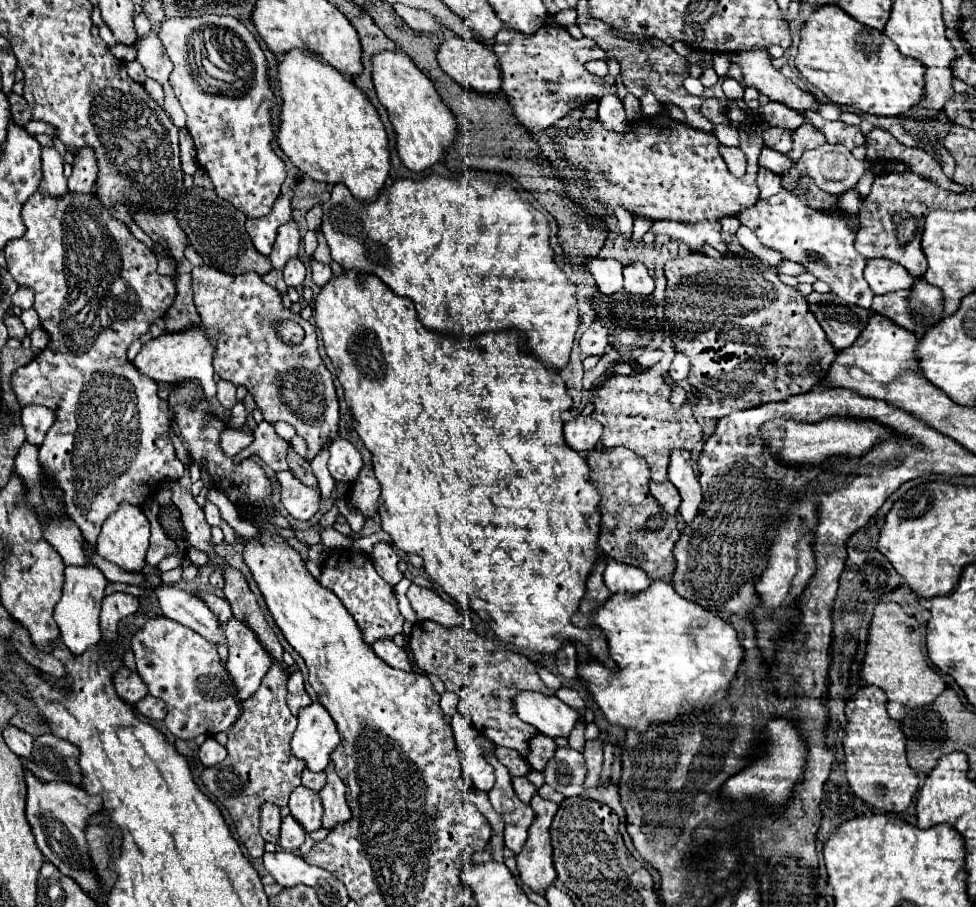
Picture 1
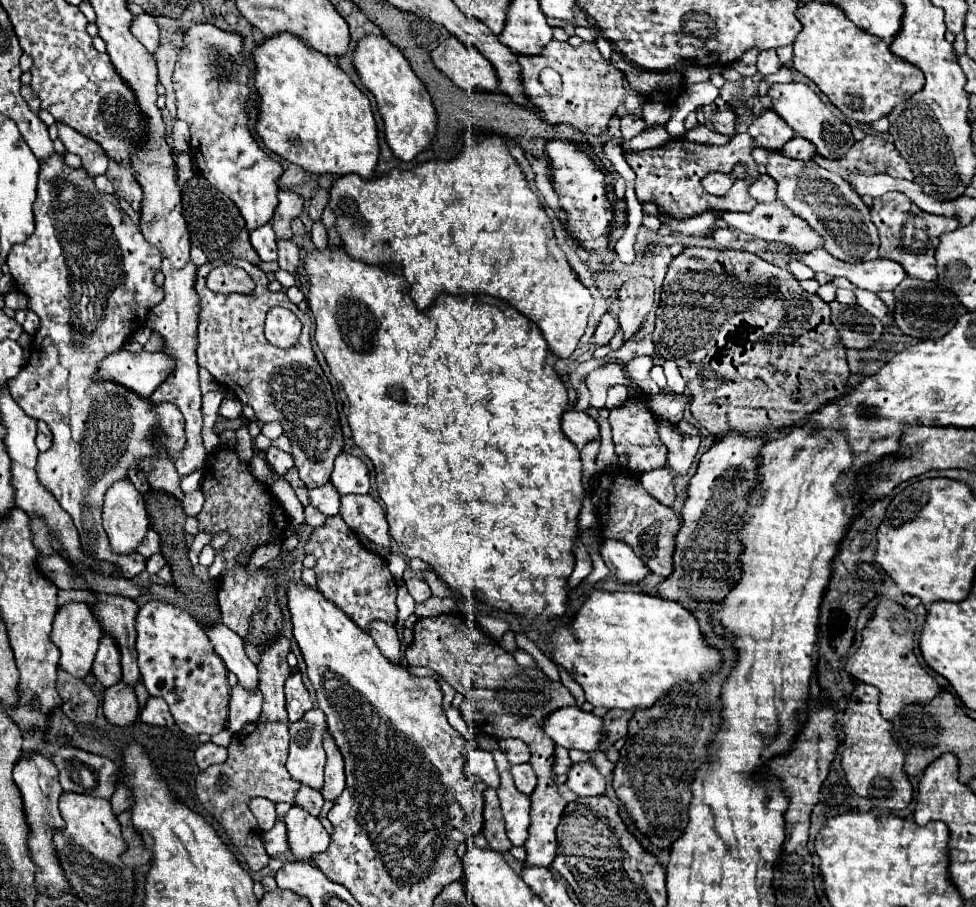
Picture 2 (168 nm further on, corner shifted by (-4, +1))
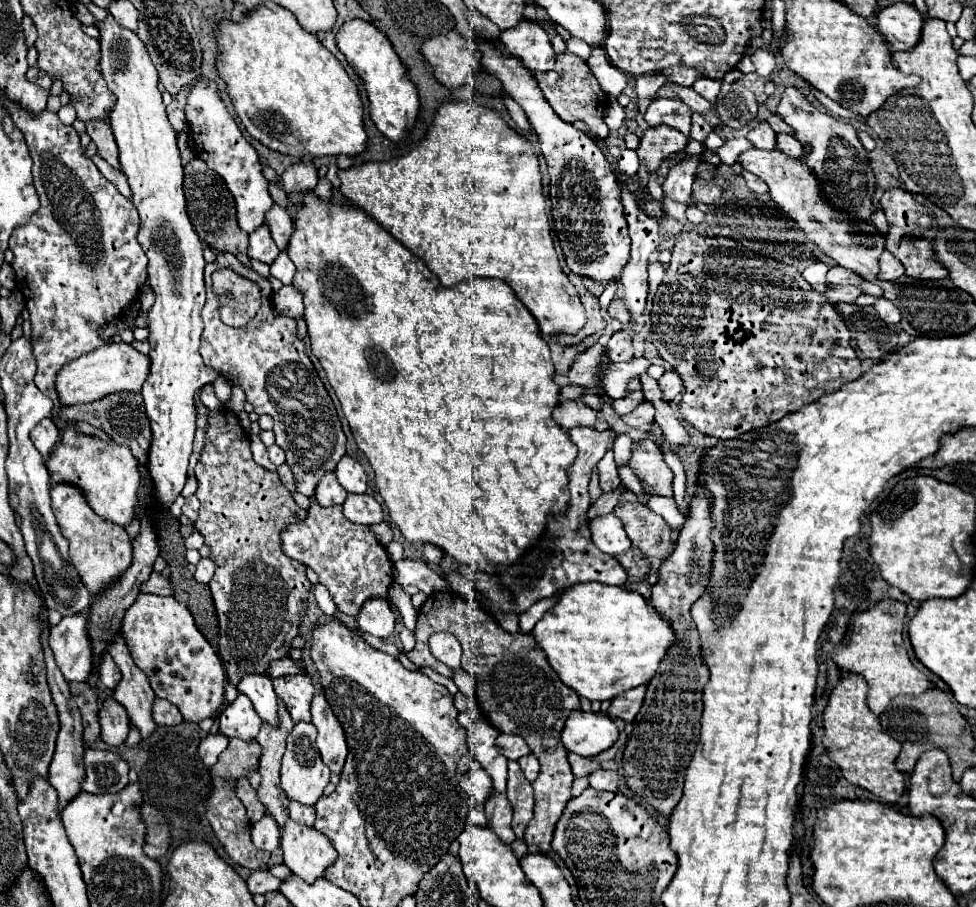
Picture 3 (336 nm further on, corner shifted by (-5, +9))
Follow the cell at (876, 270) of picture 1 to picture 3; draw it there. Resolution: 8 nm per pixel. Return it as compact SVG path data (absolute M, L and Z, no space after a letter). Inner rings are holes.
M884 251L880 255L880 273L878 273L878 281L890 281L890 279L898 279L904 275L904 265L890 253Z

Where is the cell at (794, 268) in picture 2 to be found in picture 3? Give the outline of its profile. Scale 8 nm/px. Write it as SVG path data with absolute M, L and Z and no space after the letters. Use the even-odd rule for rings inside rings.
M814 261L810 267L806 267L806 271L802 273L804 275L804 279L808 281L808 283L812 283L812 285L818 285L818 283L824 283L827 287L831 287L826 282L826 273L828 273L828 265L826 263L822 263L822 261Z

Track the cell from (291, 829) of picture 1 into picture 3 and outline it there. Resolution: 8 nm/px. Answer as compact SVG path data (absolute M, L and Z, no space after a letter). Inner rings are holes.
M266 815L252 825L252 843L264 851L276 851L280 847L280 829Z

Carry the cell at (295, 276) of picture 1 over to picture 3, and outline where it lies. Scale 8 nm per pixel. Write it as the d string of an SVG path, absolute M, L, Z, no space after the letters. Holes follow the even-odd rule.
M274 203L272 209L266 211L266 225L270 227L272 239L278 245L278 249L284 251L284 247L288 245L288 239L292 235L292 219L290 219L288 211Z

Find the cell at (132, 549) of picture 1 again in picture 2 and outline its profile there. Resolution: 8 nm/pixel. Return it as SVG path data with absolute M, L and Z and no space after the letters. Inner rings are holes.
M119 481L107 491L103 527L109 535L111 549L117 555L135 553L143 543L149 529L149 515L141 493L131 481Z

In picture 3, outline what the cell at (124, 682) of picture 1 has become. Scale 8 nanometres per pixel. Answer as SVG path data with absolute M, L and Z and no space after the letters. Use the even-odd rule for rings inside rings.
M112 697L102 703L102 709L98 713L98 721L100 721L100 739L106 745L118 747L126 741L128 731L130 731L128 715L126 715L124 707L120 707Z

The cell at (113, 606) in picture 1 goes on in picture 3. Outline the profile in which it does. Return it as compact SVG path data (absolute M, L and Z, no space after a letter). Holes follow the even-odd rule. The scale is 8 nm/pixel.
M104 653L102 655L102 661L100 661L100 681L108 687L108 689L114 689L118 683L120 683L120 679L122 679L122 673L120 673L120 669L118 669L118 665L114 663L114 659L108 655L108 653Z

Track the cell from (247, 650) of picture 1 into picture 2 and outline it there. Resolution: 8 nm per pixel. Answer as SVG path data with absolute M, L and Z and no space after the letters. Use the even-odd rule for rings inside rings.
M235 685L231 689L231 703L229 703L229 723L227 729L237 733L247 721L255 721L261 715L263 693L259 689L249 691L243 685Z

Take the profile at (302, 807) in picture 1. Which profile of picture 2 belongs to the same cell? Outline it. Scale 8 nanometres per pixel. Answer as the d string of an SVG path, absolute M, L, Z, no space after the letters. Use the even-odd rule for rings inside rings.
M293 805L285 815L289 847L299 861L311 861L313 853L329 847L329 833L321 825L319 817L307 813L303 807Z

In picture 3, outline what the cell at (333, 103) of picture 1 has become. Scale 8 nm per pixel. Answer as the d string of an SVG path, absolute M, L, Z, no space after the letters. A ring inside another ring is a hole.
M276 3L258 5L258 9L248 11L242 21L222 21L216 31L216 45L218 77L226 83L226 93L242 125L262 145L296 159L308 155L356 155L364 151L366 131L358 87L340 61L322 47L316 35L304 31L292 13Z

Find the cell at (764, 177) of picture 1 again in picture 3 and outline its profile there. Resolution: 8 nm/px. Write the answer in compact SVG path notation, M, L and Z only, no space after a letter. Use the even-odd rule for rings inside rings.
M744 171L744 173L742 173L742 177L744 177L746 185L748 185L752 191L756 191L756 193L766 193L766 191L768 191L768 185L766 185L760 177L756 177L756 175L748 173L748 171Z

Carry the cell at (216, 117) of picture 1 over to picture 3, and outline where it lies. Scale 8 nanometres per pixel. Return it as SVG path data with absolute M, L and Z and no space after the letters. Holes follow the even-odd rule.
M198 81L198 83L200 85L194 85L190 89L188 103L184 109L192 139L194 139L196 155L200 159L204 159L204 163L208 163L208 167L214 169L226 181L226 185L236 201L238 225L244 233L252 233L260 225L264 225L264 215L274 205L274 201L268 193L268 181L262 175L262 165L260 165L258 153L242 137L236 121L226 111L222 99L216 93L216 83L210 83L210 81Z

